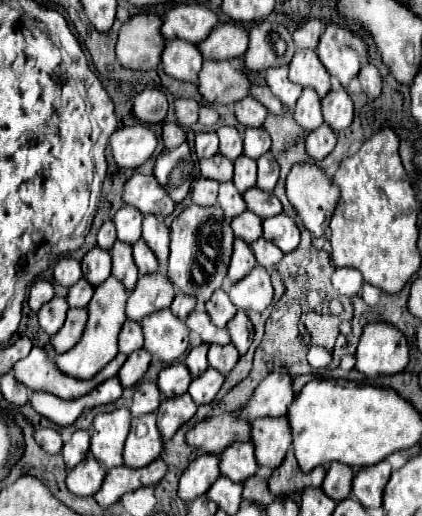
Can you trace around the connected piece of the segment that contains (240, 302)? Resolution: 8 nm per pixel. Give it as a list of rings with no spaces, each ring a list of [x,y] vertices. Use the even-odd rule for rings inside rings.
[[[255,265],[249,275],[231,285],[229,297],[237,309],[263,311],[273,299],[273,287],[267,269]]]

